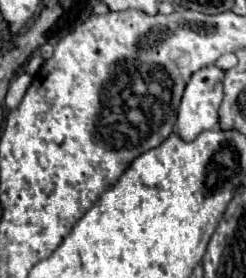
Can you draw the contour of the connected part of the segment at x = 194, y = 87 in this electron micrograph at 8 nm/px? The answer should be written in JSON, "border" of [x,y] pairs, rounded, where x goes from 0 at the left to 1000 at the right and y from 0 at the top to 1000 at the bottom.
{"border":[[[862,230],[789,259],[756,302],[715,432],[724,482],[748,504],[789,504],[813,475],[886,460],[886,388],[911,345],[902,288],[911,252]]]}

